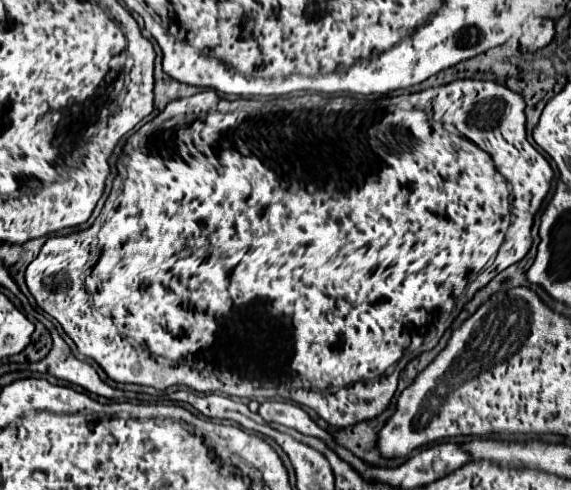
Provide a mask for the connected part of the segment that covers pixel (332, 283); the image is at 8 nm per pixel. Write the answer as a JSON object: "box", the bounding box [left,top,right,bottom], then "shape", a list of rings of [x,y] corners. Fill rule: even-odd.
{"box":[26,79,554,427],"shape":[[[458,79],[448,85],[398,97],[380,97],[378,101],[382,101],[382,113],[372,113],[370,105],[360,107],[360,101],[354,97],[340,95],[326,99],[324,95],[304,91],[289,93],[272,101],[252,101],[252,99],[226,101],[220,99],[214,91],[200,91],[192,97],[168,103],[160,115],[144,123],[132,135],[130,143],[134,151],[130,155],[126,167],[128,175],[124,179],[124,187],[118,199],[113,201],[112,197],[109,197],[101,215],[89,228],[74,231],[66,237],[50,235],[46,239],[38,257],[26,269],[28,291],[32,293],[36,303],[50,317],[54,317],[62,325],[62,329],[72,337],[78,351],[98,361],[100,367],[108,373],[108,377],[118,383],[146,385],[160,391],[172,385],[186,385],[202,393],[222,391],[232,397],[248,397],[248,399],[282,397],[314,409],[322,419],[326,419],[334,427],[350,427],[360,421],[378,417],[382,411],[390,407],[398,387],[398,377],[402,369],[408,365],[408,361],[414,355],[428,351],[428,347],[432,349],[444,335],[446,327],[438,327],[438,323],[452,313],[456,301],[454,295],[458,291],[460,295],[464,293],[470,271],[474,269],[480,271],[490,261],[490,257],[500,249],[494,261],[490,261],[490,265],[486,265],[482,273],[470,279],[470,285],[478,291],[486,287],[488,281],[494,279],[500,271],[518,263],[528,253],[532,245],[530,239],[532,219],[540,209],[544,197],[548,195],[554,179],[550,163],[526,139],[526,115],[524,115],[526,103],[518,93],[510,91],[508,87],[502,87],[494,81]],[[506,181],[512,185],[511,195],[514,198],[512,219],[508,213],[510,191]],[[220,327],[222,327],[222,349],[218,347]]]}

